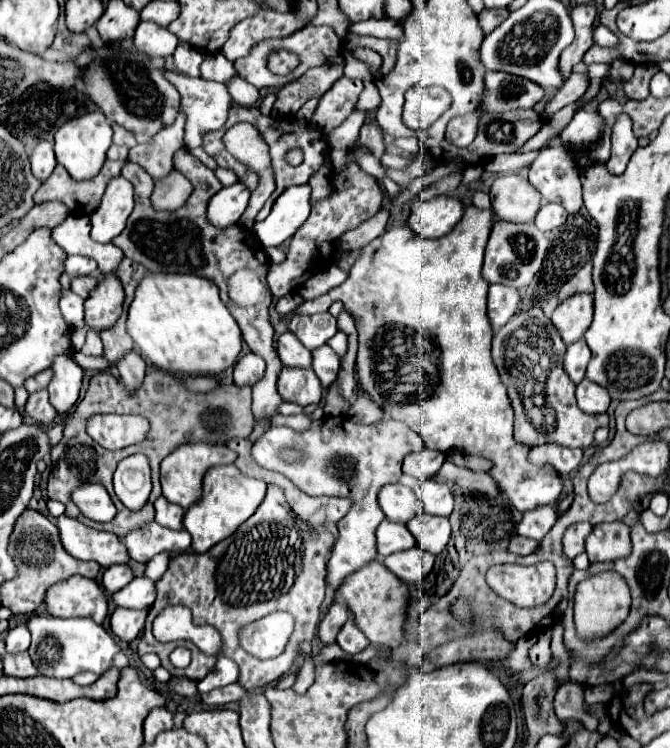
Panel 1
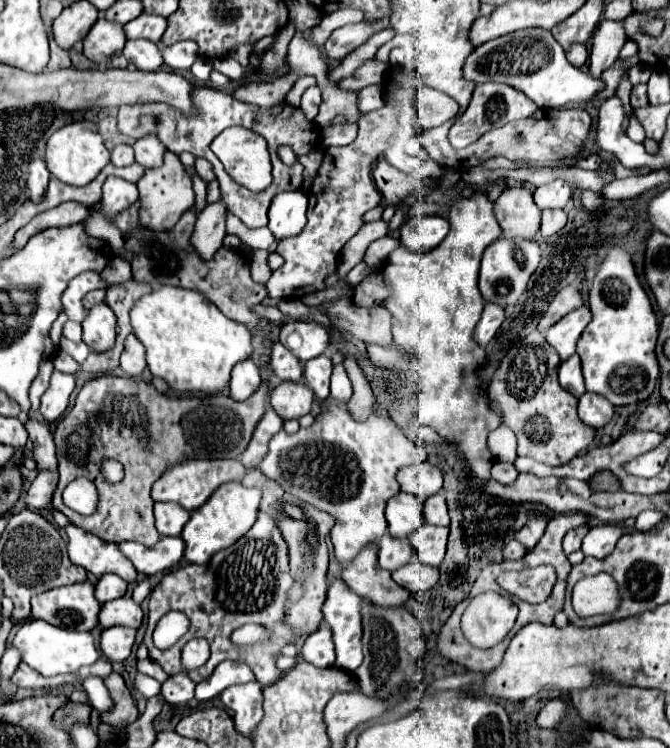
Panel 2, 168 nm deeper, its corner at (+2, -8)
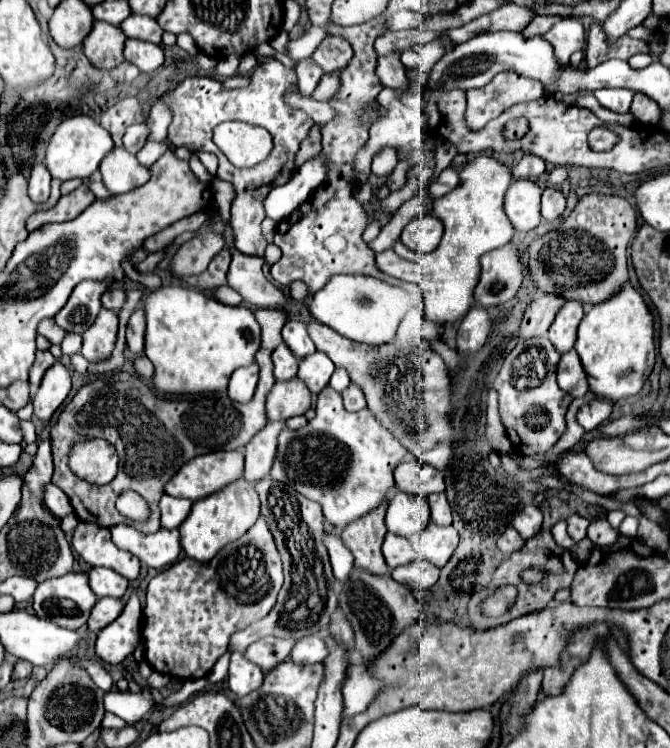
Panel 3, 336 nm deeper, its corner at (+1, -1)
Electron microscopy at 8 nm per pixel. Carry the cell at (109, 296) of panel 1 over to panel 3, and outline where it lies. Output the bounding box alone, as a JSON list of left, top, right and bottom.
[80,310,118,362]

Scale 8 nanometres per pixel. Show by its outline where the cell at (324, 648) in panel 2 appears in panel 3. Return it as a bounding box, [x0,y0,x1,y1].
[290,636,326,664]

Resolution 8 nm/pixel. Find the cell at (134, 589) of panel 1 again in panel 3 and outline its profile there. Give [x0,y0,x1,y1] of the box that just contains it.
[88,598,122,632]

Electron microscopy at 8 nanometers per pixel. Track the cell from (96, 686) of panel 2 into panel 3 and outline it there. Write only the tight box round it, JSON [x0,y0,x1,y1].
[104,688,156,726]

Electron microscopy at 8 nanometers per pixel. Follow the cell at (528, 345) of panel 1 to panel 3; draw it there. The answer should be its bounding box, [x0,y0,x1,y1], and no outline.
[494,338,574,456]

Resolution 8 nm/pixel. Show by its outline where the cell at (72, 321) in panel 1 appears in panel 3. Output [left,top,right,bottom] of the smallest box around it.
[60,334,82,356]

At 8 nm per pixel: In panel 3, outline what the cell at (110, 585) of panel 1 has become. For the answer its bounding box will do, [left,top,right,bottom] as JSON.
[90,568,128,598]

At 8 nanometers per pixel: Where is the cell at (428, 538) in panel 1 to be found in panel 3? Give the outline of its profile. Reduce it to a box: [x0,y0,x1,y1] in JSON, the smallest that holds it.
[414,522,458,568]

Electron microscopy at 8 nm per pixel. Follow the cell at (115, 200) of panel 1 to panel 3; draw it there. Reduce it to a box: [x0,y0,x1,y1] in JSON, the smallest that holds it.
[100,148,150,192]

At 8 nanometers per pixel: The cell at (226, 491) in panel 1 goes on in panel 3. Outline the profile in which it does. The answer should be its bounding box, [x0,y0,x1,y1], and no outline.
[178,478,260,562]

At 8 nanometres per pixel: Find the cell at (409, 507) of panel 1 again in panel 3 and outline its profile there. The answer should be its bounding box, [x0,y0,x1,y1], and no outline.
[386,492,430,536]

